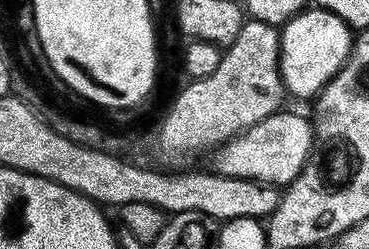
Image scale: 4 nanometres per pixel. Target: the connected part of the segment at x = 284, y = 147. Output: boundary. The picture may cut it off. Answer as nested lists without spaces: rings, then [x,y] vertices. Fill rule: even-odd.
[[[280,110],[269,118],[249,126],[238,136],[219,145],[214,153],[214,171],[223,176],[256,180],[258,184],[286,186],[304,175],[303,167],[313,156],[313,124],[310,119],[295,112]]]

